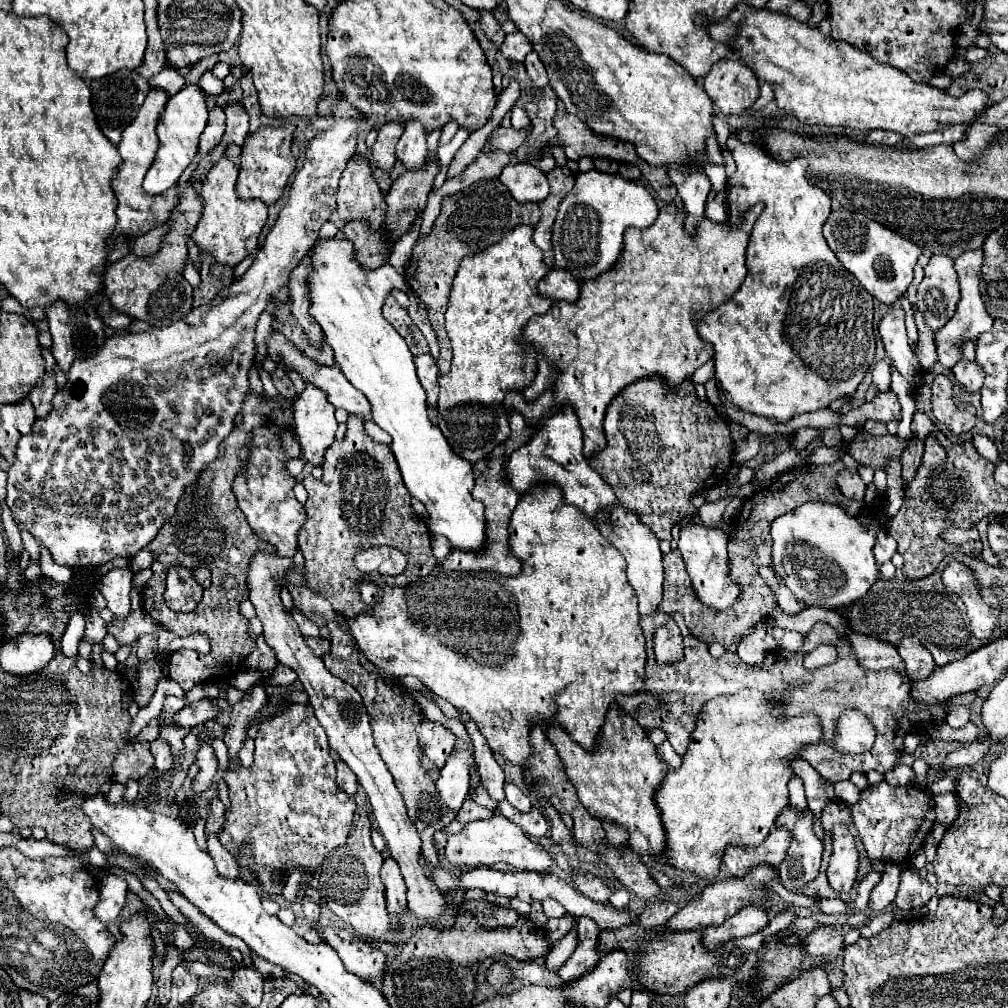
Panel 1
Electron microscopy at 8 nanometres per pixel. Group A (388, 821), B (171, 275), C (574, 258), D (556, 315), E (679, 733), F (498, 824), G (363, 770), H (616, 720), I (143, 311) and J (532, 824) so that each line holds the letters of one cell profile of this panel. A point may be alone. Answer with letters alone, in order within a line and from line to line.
A G
B I
C
D
E
F
H
J

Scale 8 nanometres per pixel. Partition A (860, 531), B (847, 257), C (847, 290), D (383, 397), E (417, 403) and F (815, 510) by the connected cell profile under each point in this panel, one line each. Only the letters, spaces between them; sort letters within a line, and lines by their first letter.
A F
B
C
D E

